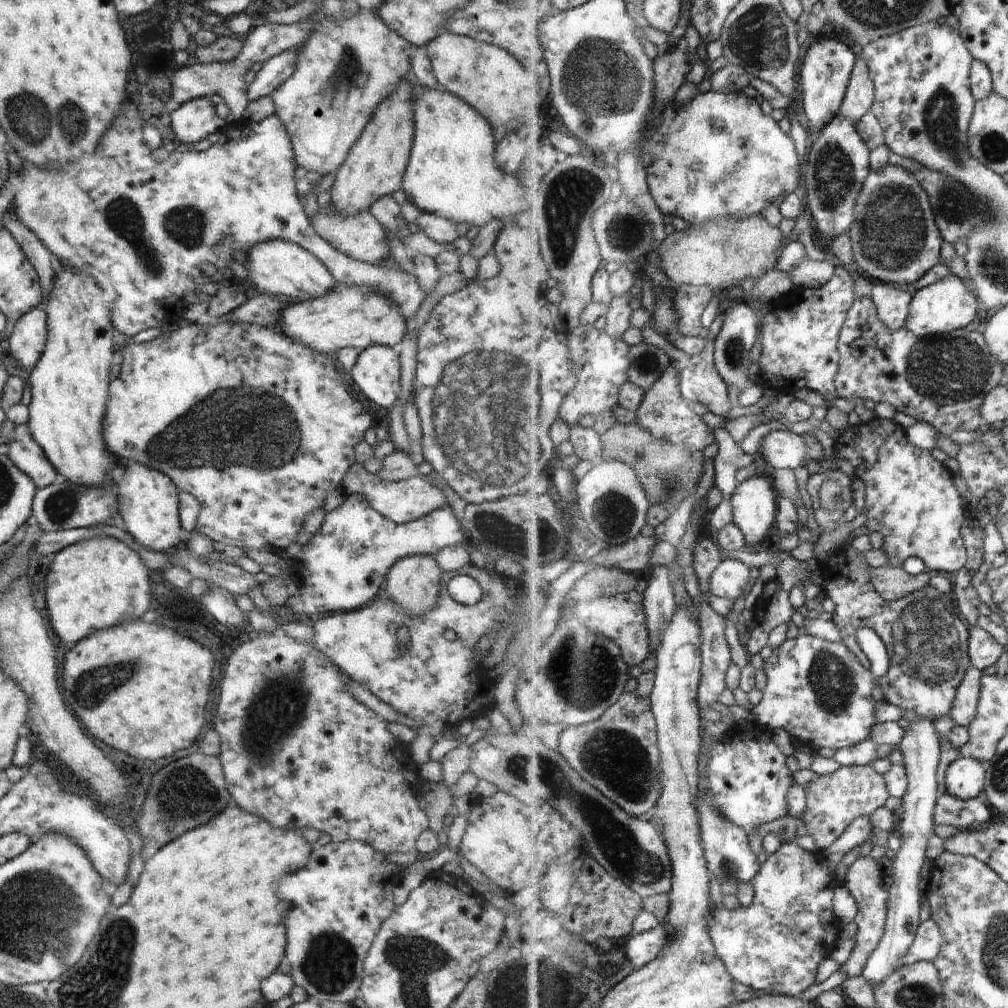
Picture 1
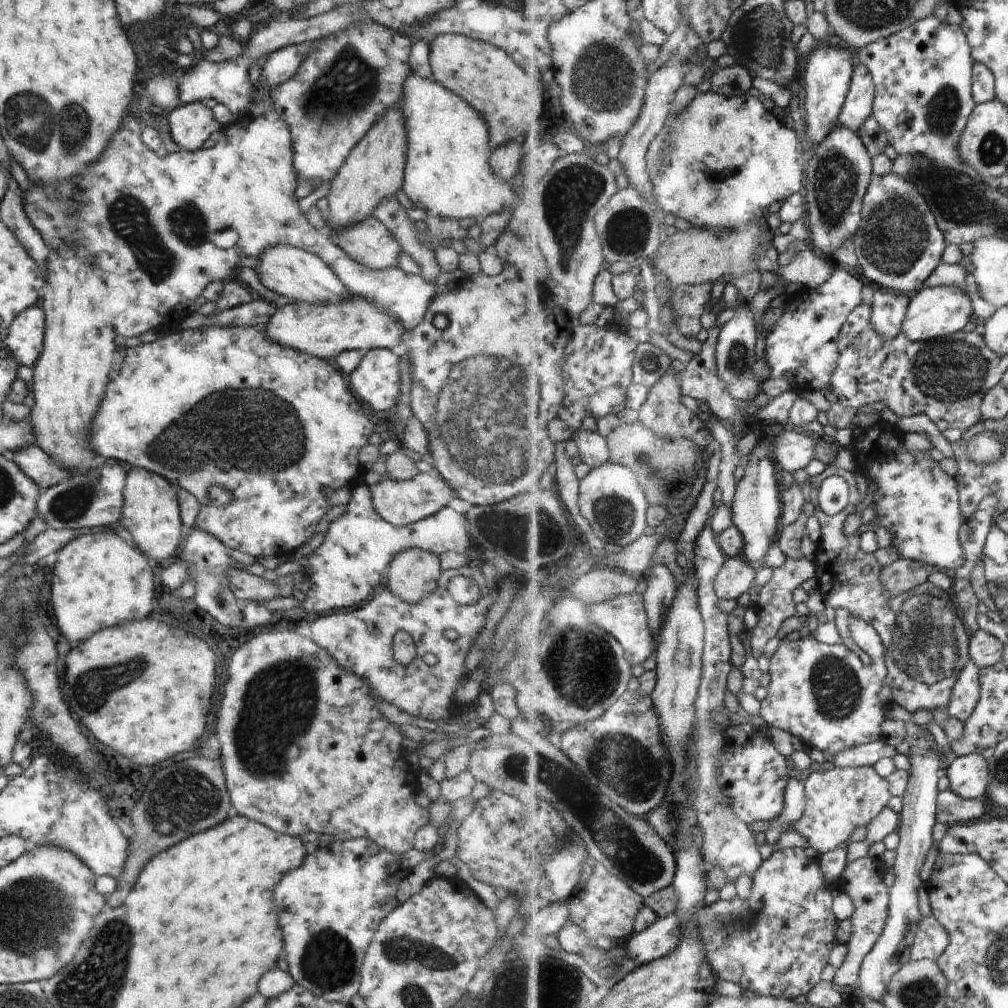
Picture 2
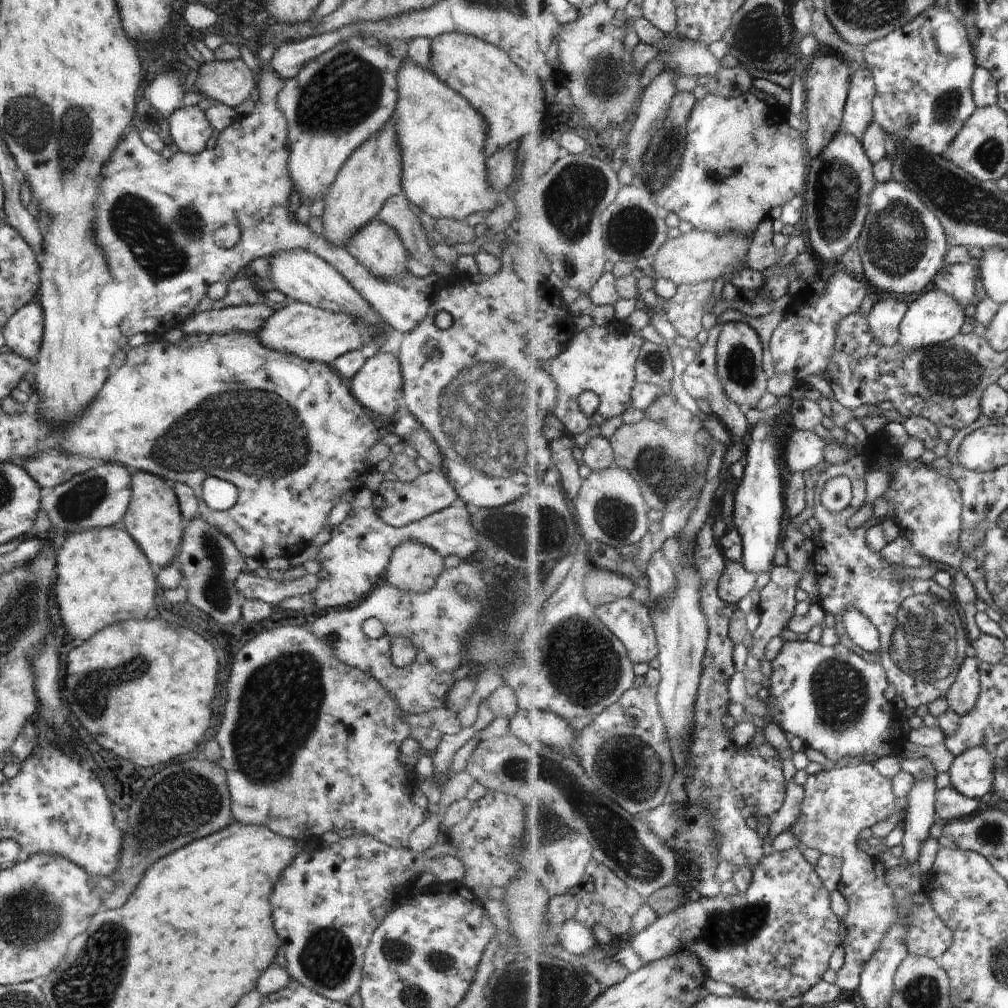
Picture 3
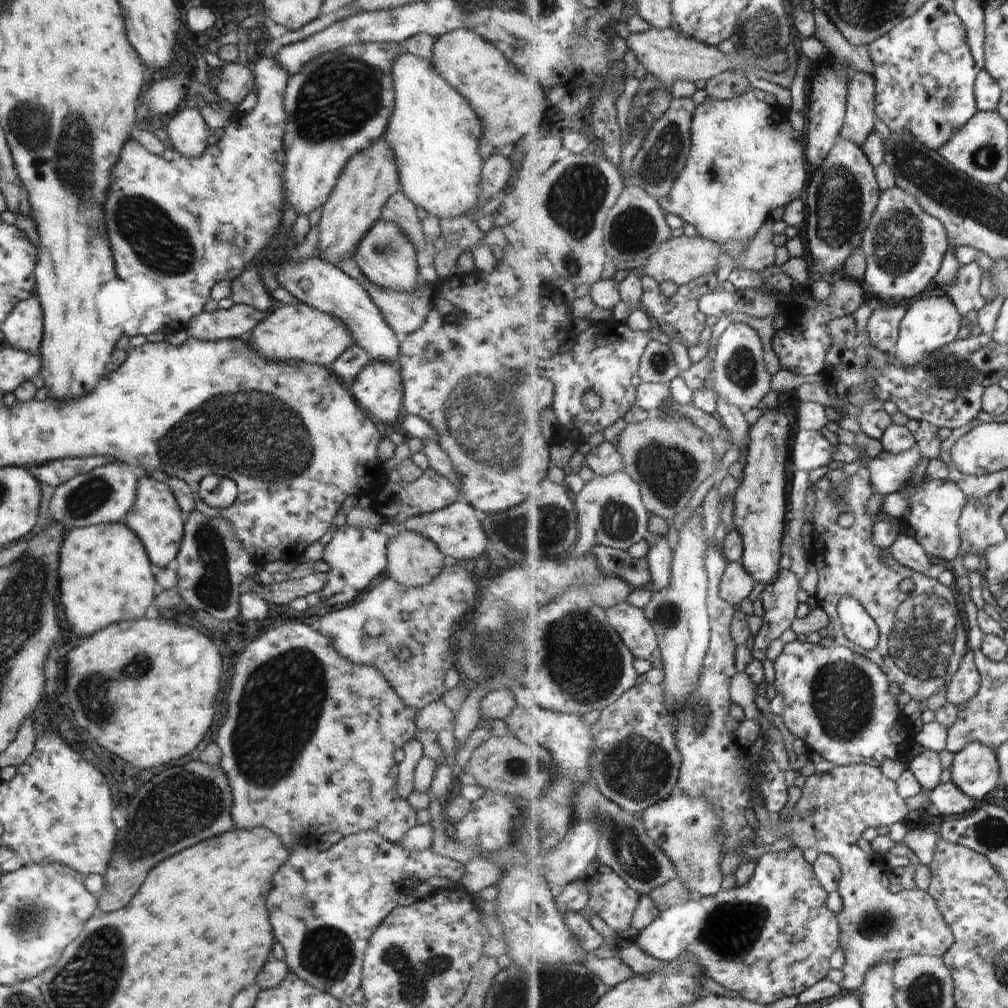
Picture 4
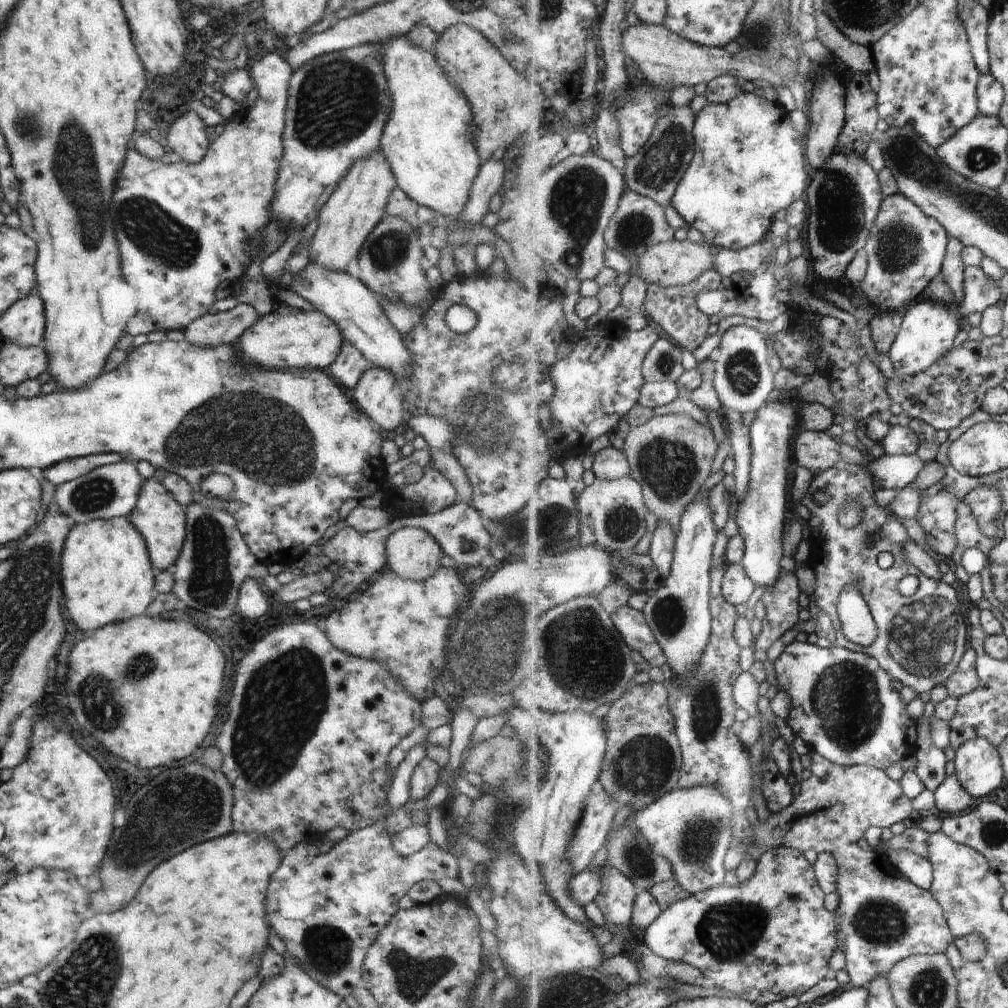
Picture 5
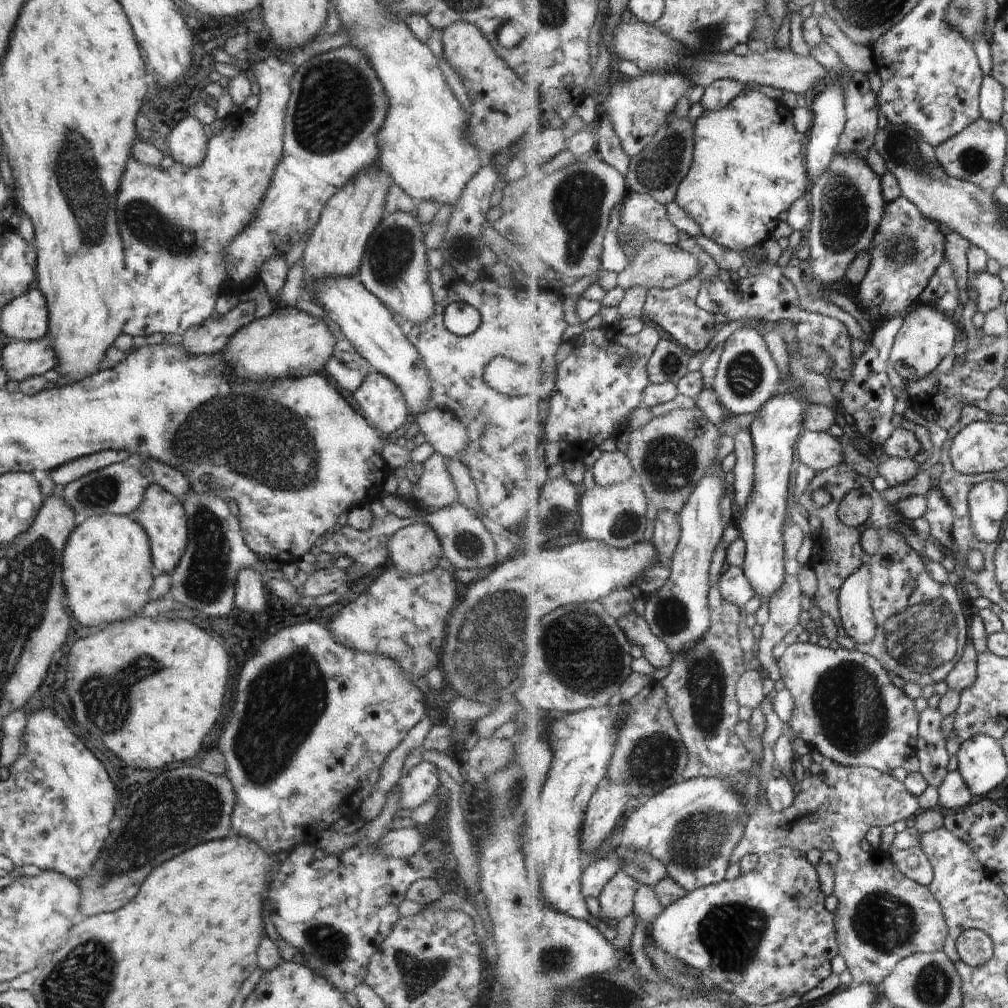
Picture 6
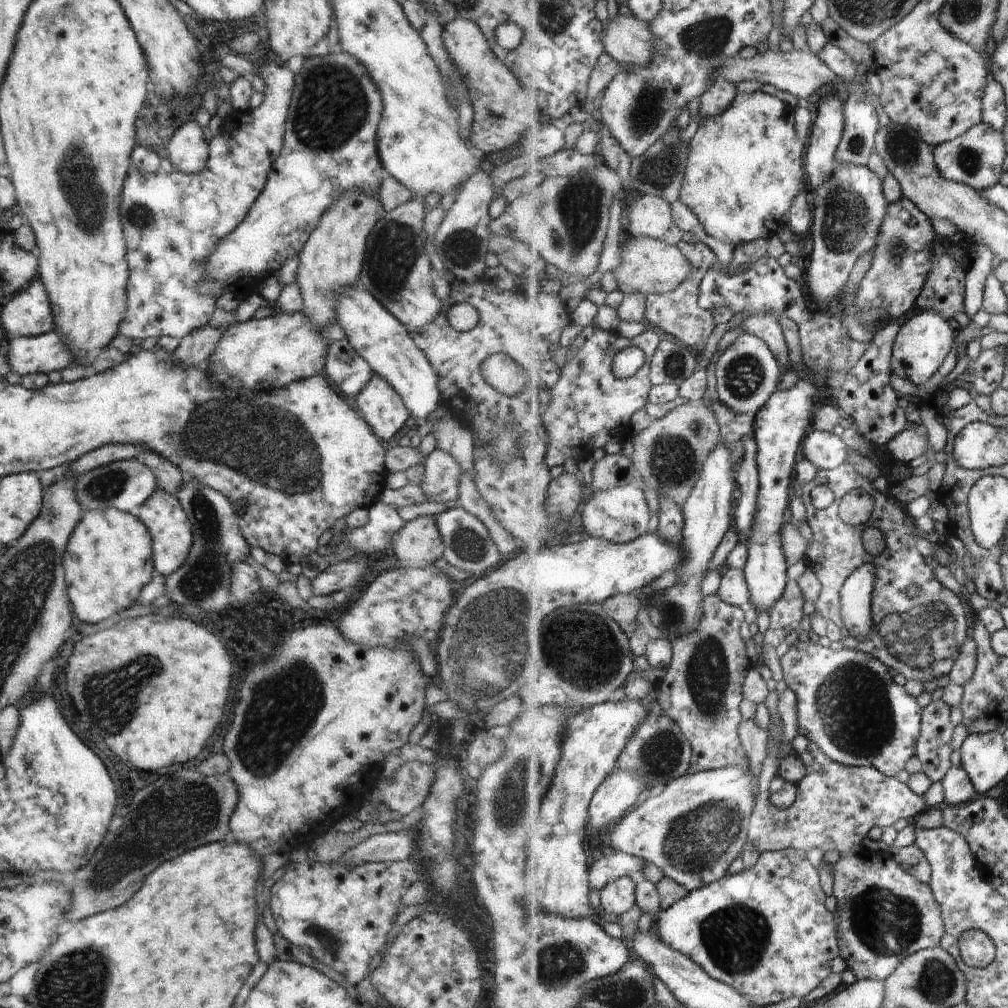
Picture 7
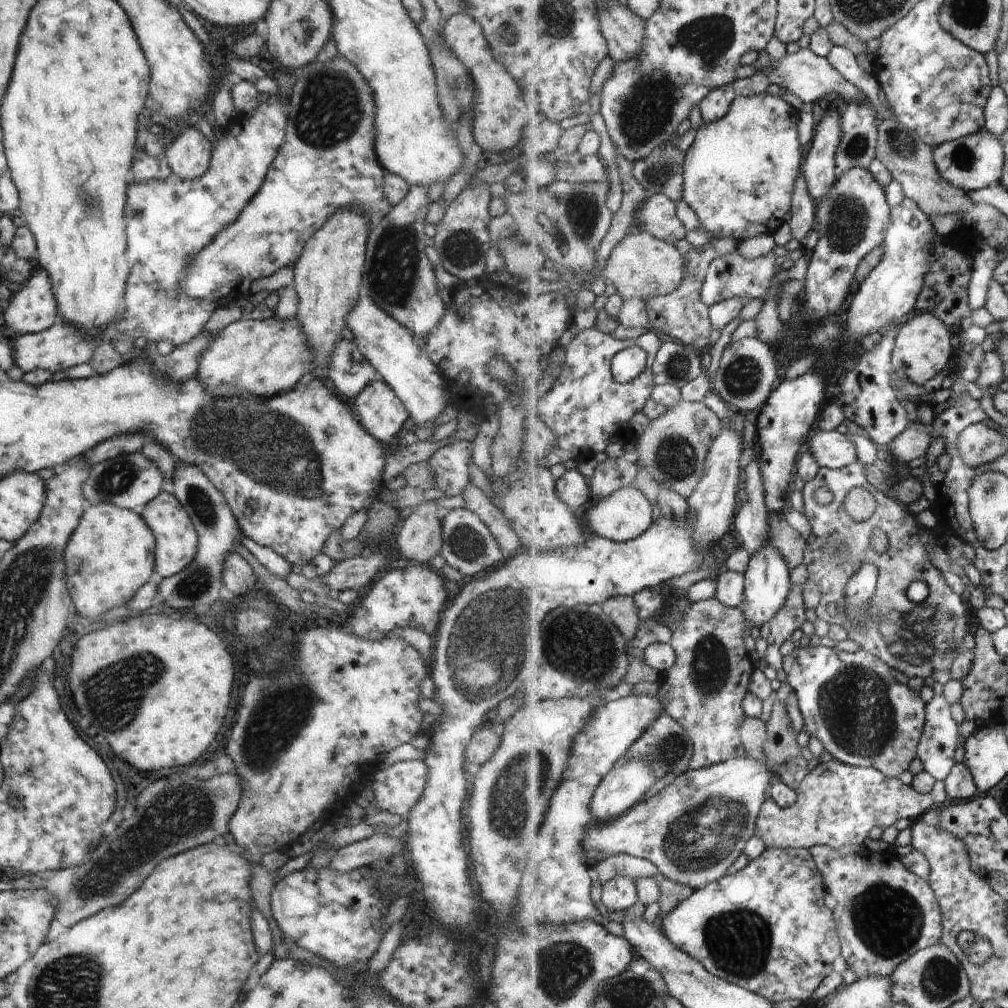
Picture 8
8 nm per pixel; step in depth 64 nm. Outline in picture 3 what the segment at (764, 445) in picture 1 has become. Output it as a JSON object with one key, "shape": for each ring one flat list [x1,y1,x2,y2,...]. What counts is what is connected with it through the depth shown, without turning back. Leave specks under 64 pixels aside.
{"shape":[[793,429,785,452,789,474,805,473,826,461,827,444,816,431]]}

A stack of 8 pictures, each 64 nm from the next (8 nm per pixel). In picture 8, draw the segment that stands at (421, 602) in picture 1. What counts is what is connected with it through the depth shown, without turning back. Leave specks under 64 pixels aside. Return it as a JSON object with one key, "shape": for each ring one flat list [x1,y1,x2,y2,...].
{"shape":[[434,501,415,506,407,520,402,520,396,546,406,560,428,565,431,558,441,554,443,536,441,520,449,510,438,509]]}

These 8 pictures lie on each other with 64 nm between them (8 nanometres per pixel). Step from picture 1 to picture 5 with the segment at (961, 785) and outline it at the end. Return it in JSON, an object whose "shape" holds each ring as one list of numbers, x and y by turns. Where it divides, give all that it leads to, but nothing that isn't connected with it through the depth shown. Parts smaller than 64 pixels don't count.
{"shape":[[984,737,962,745,955,764,960,782,974,798,992,795,1006,778,1001,749]]}

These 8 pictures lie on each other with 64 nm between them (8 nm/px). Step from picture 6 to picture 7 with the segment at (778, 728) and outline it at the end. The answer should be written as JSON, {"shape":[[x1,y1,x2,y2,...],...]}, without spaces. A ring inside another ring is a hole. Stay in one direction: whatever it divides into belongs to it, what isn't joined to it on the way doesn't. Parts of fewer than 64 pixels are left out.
{"shape":[[767,746,766,758,762,761,761,772,758,779,758,795,756,806,750,818,748,840,740,852,743,856,745,846,755,844,761,850,781,851,795,848,809,852,810,860,818,867,822,866,826,851,839,850,842,854,840,862,834,866,835,895,838,897,840,907,836,915,840,921,841,955,846,959,849,968,860,981,875,980,886,981,910,955,922,949,935,949,941,946,945,938,947,926,941,901,937,899,932,885,918,880,910,874,888,851,868,853,860,846,866,836,872,832,874,826,881,829,894,826,902,818,915,820,919,814,926,812,926,800,920,796,909,783,904,783,897,777,888,776,879,768,872,765,868,767,851,767,834,759,827,759,818,772,806,774,806,767,798,756,789,755,785,758,772,756],[777,775,789,782,798,783,799,793,797,802,787,809,778,808,771,799,771,782]]}

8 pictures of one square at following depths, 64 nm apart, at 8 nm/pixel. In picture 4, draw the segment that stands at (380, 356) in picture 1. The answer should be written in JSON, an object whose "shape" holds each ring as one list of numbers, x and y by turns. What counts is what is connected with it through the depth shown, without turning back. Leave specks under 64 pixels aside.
{"shape":[[371,360,351,382,352,396,382,422,398,424,404,414,399,370,386,361]]}

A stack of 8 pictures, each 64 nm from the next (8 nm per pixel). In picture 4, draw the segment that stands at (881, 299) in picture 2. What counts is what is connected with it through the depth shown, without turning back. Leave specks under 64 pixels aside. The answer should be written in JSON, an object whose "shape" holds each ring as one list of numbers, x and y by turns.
{"shape":[[902,304,902,306,876,305,875,307,875,312,870,317,868,323,872,344,883,353,892,352,901,337,901,324,904,318,906,318,909,308,906,308,904,304]]}

